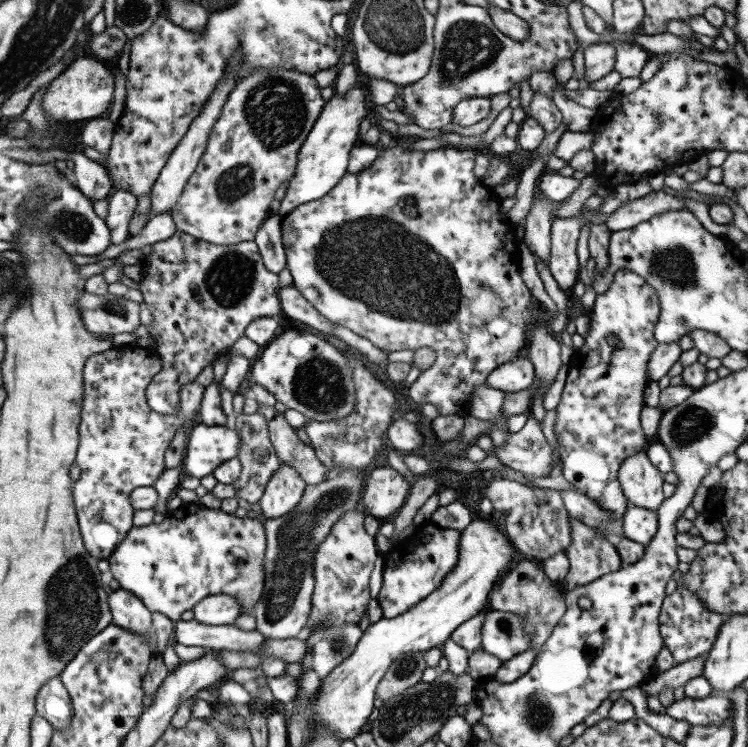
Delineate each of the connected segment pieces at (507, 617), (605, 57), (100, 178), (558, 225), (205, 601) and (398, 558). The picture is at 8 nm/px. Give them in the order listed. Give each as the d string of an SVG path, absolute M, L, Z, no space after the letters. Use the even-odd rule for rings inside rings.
M486 610L481 623L481 648L501 662L533 648L530 636L522 630L522 621L515 614Z
M593 43L583 49L583 78L591 83L613 71L615 47L612 43Z
M73 154L70 160L74 164L72 176L81 195L92 201L111 194L112 181L102 162L93 161L83 154Z
M552 217L547 267L559 288L571 288L578 280L575 243L583 224L588 224L583 217Z
M214 594L199 600L191 609L193 620L206 625L232 625L241 615L239 602L228 594Z
M429 521L415 527L405 540L395 543L388 553L390 559L384 561L382 585L375 598L382 618L391 619L407 612L441 584L443 577L457 562L460 538L461 532L451 528L439 528Z

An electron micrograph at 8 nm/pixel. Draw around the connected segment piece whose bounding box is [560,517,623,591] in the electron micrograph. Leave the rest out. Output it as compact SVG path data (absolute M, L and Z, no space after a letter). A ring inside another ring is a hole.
M569 517L568 521L569 529L571 529L571 542L565 550L569 561L569 569L560 582L563 591L569 591L580 584L587 584L608 572L615 572L623 565L619 555L615 552L614 546L607 542L607 539L597 536L593 529L587 527L581 521L575 520L575 518Z

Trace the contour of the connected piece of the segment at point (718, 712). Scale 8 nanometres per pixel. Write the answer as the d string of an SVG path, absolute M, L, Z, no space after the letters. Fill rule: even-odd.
M711 694L701 699L683 697L674 700L669 707L661 712L671 718L685 721L690 726L723 724L730 716L732 704L727 695Z

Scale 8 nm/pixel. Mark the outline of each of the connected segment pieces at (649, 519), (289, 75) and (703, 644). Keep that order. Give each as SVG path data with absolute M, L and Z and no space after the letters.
M628 506L622 516L623 537L645 547L657 529L655 514L643 508Z
M257 69L239 78L221 107L203 154L187 179L170 216L176 230L211 244L237 244L252 240L260 224L271 215L274 192L293 175L297 153L324 105L312 76L291 70Z
M677 585L676 589L671 594L665 595L661 602L658 631L664 647L671 653L675 664L679 664L707 655L718 633L718 628L727 617L721 613L707 611L694 592L682 585Z

